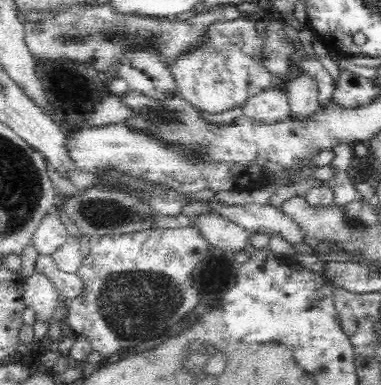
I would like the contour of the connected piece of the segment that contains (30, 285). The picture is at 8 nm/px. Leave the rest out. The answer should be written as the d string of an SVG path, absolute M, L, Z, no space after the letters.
M36 272L24 278L23 301L35 312L35 322L50 322L58 304L58 291L44 273Z

